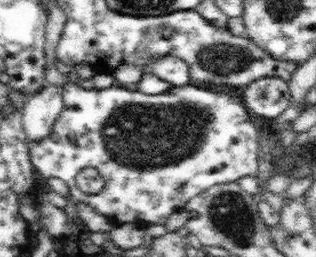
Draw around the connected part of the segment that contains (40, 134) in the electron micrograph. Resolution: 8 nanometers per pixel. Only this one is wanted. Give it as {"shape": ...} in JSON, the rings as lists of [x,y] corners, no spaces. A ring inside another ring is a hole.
{"shape":[[[44,84],[28,94],[21,108],[22,125],[31,142],[39,143],[52,134],[60,113],[64,110],[63,86]]]}

